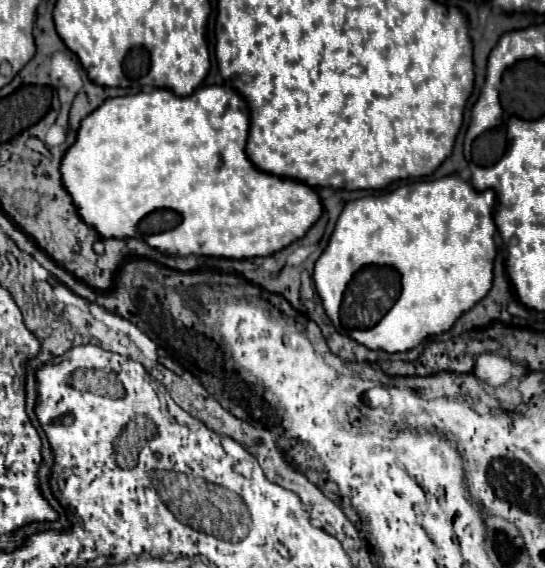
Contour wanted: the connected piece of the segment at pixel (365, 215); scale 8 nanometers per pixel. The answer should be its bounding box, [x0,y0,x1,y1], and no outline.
[312,176,496,354]

